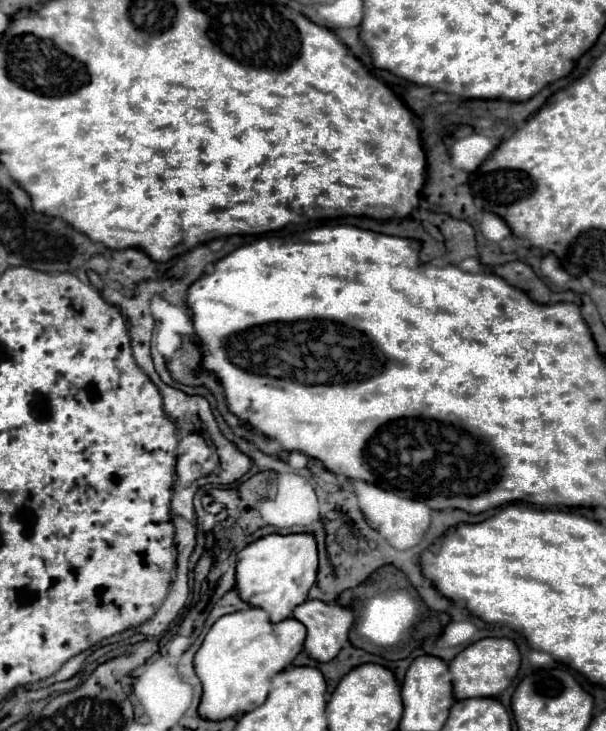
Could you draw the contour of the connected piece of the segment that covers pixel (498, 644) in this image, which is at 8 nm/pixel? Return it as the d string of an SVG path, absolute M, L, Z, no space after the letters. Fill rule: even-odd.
M487 637L477 643L471 643L449 663L455 699L461 701L471 697L497 697L501 691L505 691L511 685L513 677L517 675L519 661L521 661L519 649L511 639Z

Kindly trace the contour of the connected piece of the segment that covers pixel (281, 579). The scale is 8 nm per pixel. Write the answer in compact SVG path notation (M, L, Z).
M267 535L237 553L235 589L251 607L267 611L273 623L289 619L293 609L307 599L317 577L317 545L313 535Z

